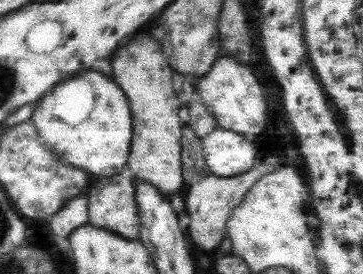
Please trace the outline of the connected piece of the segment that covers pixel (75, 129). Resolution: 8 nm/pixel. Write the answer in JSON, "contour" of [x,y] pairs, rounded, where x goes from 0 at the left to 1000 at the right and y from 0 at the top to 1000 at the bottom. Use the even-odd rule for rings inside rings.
{"contour":[[[245,259],[234,266],[240,296],[256,310],[256,398],[245,427],[234,427],[212,456],[190,456],[179,434],[163,434],[152,405],[152,361],[140,336],[129,336],[99,369],[88,445],[99,464],[118,529],[140,536],[157,566],[174,566],[185,595],[201,595],[231,628],[262,642],[328,635],[347,599],[358,562],[364,504],[364,420],[347,343],[325,314],[325,299],[284,263]]]}

